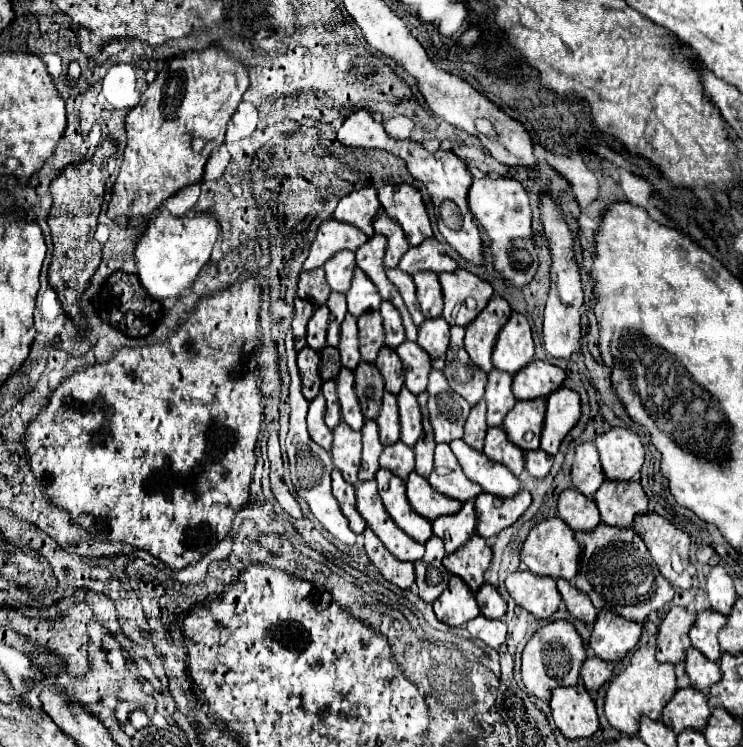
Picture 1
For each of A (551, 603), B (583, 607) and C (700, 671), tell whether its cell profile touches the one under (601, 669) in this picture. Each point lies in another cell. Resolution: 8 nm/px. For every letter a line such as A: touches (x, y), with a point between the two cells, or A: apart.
A: apart
B: apart
C: apart

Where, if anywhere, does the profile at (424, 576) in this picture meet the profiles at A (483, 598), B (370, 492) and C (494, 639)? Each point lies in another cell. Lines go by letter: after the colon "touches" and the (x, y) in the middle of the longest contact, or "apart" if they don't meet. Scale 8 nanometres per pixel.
A: apart
B: touches (423, 554)
C: apart

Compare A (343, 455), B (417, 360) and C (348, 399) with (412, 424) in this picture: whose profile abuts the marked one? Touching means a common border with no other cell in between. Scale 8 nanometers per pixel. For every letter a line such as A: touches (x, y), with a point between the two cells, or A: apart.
A: apart
B: touches (410, 391)
C: apart

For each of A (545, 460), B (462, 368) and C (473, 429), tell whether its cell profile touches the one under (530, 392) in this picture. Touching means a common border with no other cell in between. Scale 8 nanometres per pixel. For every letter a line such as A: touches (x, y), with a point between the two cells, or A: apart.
A: apart
B: apart
C: apart

